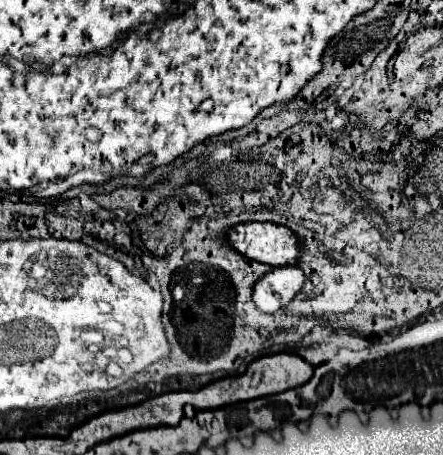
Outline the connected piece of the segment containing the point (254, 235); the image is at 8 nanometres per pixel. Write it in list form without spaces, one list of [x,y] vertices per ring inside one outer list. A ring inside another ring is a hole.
[[[242,223],[226,231],[226,243],[252,261],[270,267],[296,265],[300,257],[300,243],[296,235],[274,223]]]

